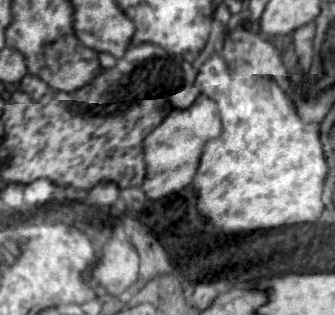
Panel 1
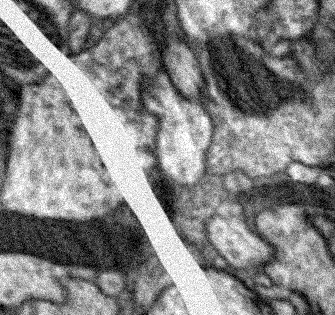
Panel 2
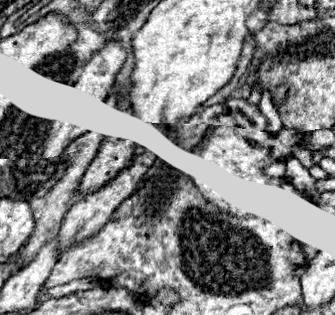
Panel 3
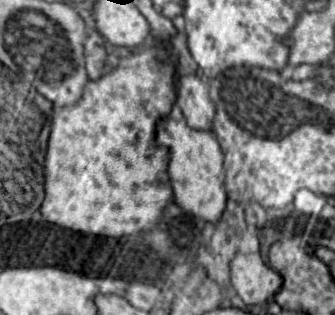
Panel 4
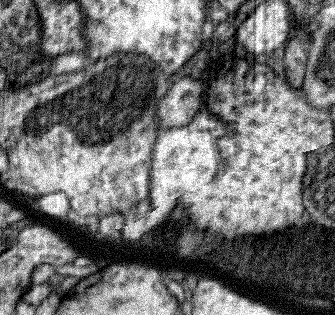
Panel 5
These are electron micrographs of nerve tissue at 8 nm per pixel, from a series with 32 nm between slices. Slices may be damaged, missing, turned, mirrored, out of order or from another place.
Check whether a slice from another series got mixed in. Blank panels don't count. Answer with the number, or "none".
3

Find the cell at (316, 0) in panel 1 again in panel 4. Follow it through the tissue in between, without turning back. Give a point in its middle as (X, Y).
(115, 17)

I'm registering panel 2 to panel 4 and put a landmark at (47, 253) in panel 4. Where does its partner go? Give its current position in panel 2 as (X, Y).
(15, 239)

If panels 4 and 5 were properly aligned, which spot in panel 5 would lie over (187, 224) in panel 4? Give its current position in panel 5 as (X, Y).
(160, 231)

